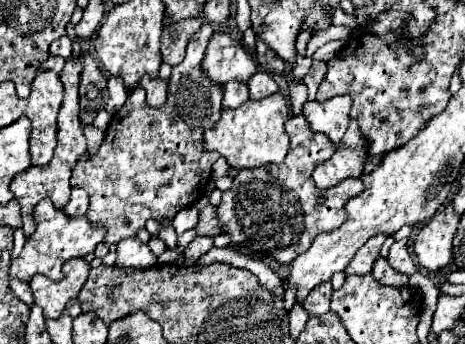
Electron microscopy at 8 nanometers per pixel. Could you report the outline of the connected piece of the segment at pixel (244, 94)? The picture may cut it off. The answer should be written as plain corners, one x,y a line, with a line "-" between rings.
230,81
228,85
224,85
224,101
222,107
224,109
236,109
242,103
246,103
248,97
248,85
242,81

